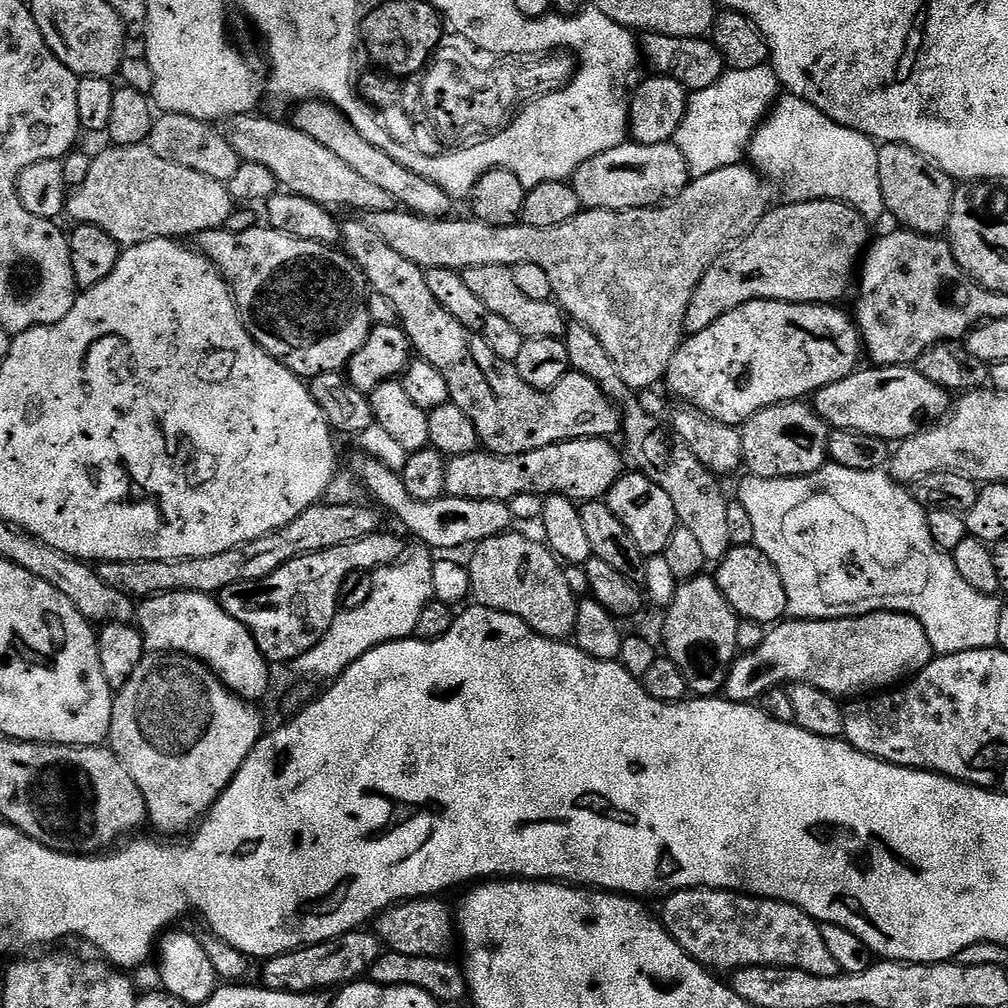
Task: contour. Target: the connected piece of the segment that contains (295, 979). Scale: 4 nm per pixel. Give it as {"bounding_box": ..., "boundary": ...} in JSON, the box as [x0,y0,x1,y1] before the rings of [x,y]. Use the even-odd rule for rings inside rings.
{"bounding_box":[260,930,382,992],"boundary":[[[372,930],[347,932],[321,944],[308,944],[286,954],[267,957],[260,976],[263,987],[275,992],[324,992],[339,989],[346,984],[355,984],[371,973],[374,962],[378,962],[382,951],[379,936]]]}

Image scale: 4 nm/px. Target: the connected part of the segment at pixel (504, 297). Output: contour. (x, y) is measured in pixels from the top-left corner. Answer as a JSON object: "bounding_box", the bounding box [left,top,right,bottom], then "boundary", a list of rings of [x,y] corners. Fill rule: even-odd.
{"bounding_box":[462,266,566,340],"boundary":[[[470,266],[462,272],[466,286],[486,306],[491,315],[506,318],[522,334],[525,340],[530,338],[563,337],[566,327],[566,313],[555,299],[534,302],[534,298],[526,298],[522,289],[514,283],[514,274],[506,266]]]}

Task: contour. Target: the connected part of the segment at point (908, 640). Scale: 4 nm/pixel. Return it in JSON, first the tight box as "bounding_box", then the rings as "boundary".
{"bounding_box":[723,612,933,702],"boundary":[[[871,612],[847,620],[788,618],[765,635],[762,646],[737,655],[723,691],[729,700],[756,702],[781,686],[809,684],[837,698],[860,698],[907,681],[933,658],[922,622],[907,612]]]}

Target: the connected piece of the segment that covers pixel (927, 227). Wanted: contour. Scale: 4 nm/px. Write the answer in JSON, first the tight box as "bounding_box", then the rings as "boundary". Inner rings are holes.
{"bounding_box":[878,144,957,237],"boundary":[[[905,144],[879,145],[878,174],[887,215],[893,216],[901,229],[923,236],[943,237],[947,233],[957,181]]]}

